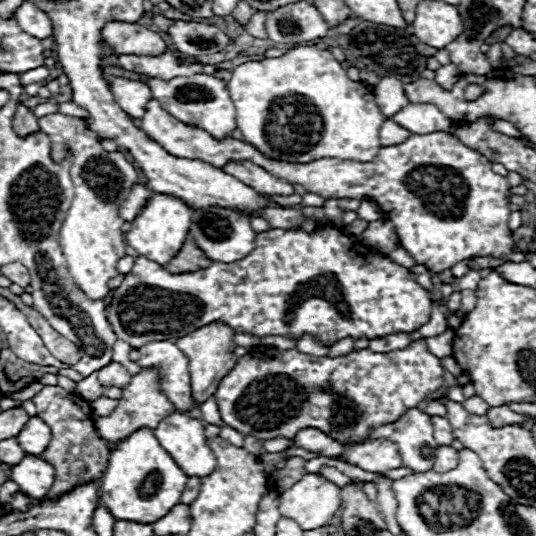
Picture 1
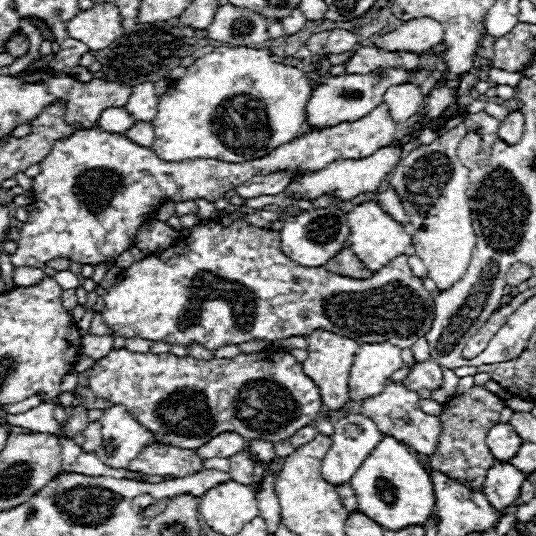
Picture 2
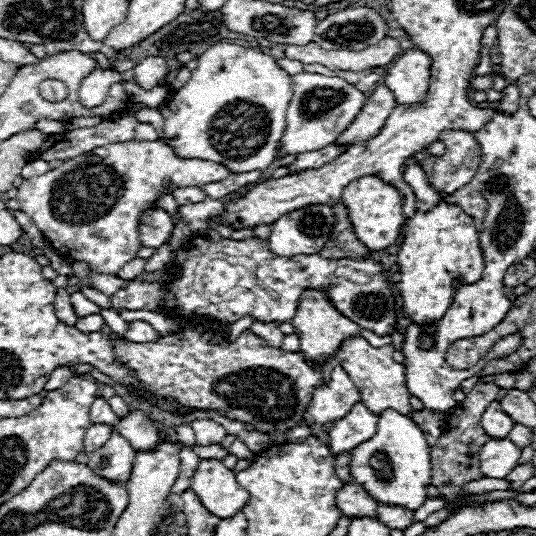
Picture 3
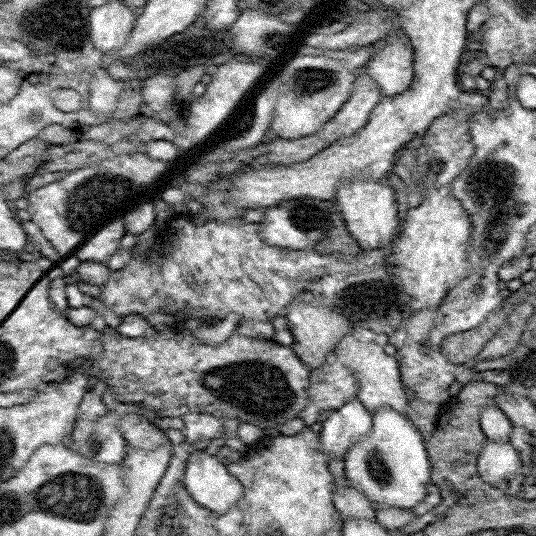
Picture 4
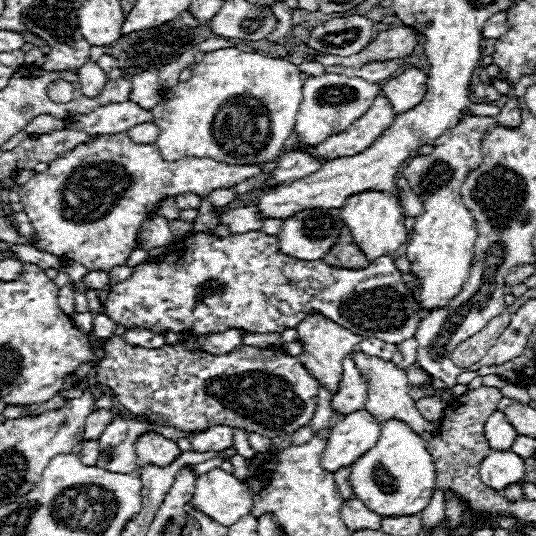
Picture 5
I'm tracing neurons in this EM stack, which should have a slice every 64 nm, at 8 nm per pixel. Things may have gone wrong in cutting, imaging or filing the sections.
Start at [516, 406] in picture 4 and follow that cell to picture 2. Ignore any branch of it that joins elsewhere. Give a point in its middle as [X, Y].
[534, 430]

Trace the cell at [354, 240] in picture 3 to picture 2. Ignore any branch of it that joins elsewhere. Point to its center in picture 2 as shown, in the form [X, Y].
[345, 263]

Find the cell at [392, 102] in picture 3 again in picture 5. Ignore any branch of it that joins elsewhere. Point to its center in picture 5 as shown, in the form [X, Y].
[357, 139]

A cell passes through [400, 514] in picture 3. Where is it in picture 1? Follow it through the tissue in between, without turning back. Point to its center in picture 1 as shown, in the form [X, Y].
[132, 532]

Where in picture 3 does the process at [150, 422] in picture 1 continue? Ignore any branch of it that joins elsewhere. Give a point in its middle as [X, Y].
[381, 381]

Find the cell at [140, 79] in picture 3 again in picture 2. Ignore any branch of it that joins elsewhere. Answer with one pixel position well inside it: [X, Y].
[143, 105]

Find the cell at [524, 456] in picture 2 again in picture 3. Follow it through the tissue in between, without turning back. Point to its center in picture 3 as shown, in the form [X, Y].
[522, 436]

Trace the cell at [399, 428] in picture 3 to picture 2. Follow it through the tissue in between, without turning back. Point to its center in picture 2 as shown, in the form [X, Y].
[393, 487]

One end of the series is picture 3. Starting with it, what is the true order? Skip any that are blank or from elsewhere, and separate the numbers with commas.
3, 4, 5, 1, 2

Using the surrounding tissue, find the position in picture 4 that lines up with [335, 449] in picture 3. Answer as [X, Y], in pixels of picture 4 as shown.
[328, 442]

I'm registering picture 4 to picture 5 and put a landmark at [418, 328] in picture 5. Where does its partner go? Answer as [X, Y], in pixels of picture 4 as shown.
[411, 321]

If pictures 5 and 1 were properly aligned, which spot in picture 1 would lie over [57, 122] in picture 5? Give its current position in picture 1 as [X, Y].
[478, 122]

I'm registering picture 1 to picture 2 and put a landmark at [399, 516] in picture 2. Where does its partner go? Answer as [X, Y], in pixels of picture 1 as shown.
[136, 516]

